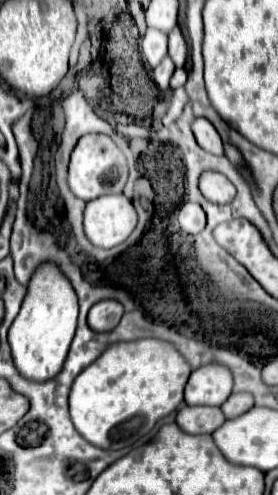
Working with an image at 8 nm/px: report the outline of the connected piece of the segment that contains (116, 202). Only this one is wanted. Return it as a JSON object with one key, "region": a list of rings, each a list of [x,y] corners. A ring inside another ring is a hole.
{"region":[[[103,195],[85,205],[83,231],[101,249],[121,245],[135,229],[137,213],[125,195]]]}

